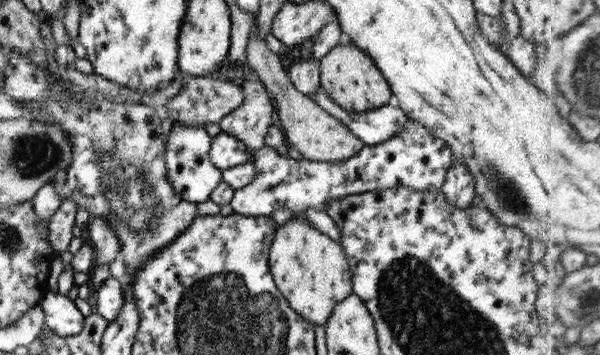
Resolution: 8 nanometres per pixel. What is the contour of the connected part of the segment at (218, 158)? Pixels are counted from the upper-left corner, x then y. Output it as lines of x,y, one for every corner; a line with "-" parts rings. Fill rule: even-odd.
223,131
212,137
209,155
213,165
221,171
253,159
247,146
238,137

